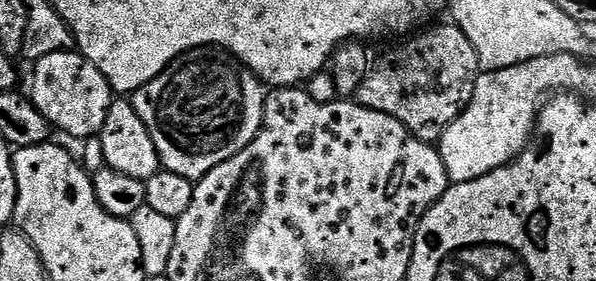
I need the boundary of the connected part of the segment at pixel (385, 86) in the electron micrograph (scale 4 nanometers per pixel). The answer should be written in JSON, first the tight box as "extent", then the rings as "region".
{"extent":[354,23,481,143],"region":[[[454,23],[434,25],[419,31],[424,33],[416,32],[400,40],[403,42],[388,53],[376,56],[365,75],[365,83],[361,83],[354,96],[358,104],[397,119],[414,137],[428,143],[438,142],[465,111],[481,72],[477,52],[465,33]]]}

